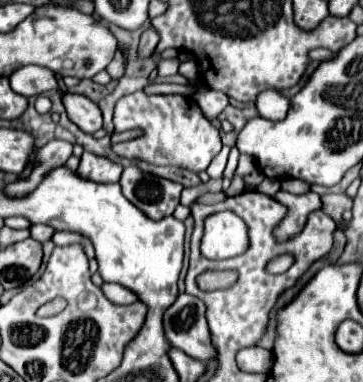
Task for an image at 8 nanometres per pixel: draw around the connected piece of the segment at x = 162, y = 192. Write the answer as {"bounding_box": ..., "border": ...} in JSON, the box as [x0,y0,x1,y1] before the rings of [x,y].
{"bounding_box":[119,166,183,220],"border":[[[135,166],[123,170],[119,184],[123,188],[123,196],[129,198],[131,204],[135,204],[151,220],[163,220],[165,216],[171,216],[183,190],[181,184],[147,176]]]}

